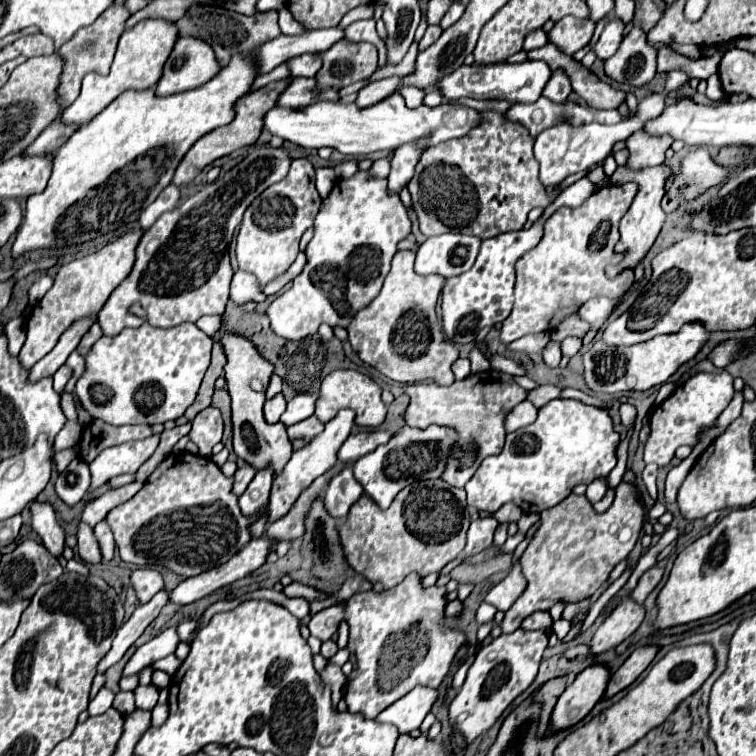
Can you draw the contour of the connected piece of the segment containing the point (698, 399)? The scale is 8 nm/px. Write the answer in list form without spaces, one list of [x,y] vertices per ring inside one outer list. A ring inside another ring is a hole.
[[[701,372],[693,378],[689,378],[685,384],[677,386],[675,392],[661,404],[655,408],[653,416],[651,416],[651,436],[645,444],[645,462],[647,464],[657,464],[659,468],[667,466],[673,456],[675,450],[683,444],[691,444],[695,446],[697,442],[697,432],[703,426],[709,426],[715,422],[715,418],[727,408],[727,404],[733,398],[734,387],[733,378],[727,372],[721,374],[711,374],[711,372]]]

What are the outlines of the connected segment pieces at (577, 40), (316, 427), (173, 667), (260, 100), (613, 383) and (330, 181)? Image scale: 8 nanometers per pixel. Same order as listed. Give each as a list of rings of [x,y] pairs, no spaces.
[[[565,16],[549,32],[549,40],[557,44],[563,52],[575,54],[579,48],[587,46],[593,38],[595,22],[589,18],[575,18],[575,16]]]
[[[309,416],[303,422],[297,422],[293,426],[287,428],[287,434],[291,436],[293,442],[293,450],[303,448],[303,444],[307,444],[315,434],[319,434],[323,430],[323,422],[319,422],[315,416]]]
[[[171,654],[165,658],[158,660],[157,662],[154,662],[151,667],[153,667],[154,670],[162,670],[168,673],[170,676],[173,676],[175,672],[179,669],[181,664],[182,661],[179,660],[175,656],[175,654]]]
[[[279,80],[279,82],[271,82],[267,84],[265,88],[259,88],[259,90],[253,90],[249,94],[245,94],[243,98],[237,100],[235,104],[235,118],[227,124],[227,126],[221,126],[221,128],[215,128],[213,132],[207,132],[201,140],[197,140],[193,144],[193,148],[183,156],[183,160],[179,162],[177,170],[175,170],[175,176],[173,176],[173,184],[175,186],[183,186],[183,184],[189,184],[207,164],[211,164],[213,160],[221,158],[221,156],[227,156],[243,146],[249,146],[253,142],[257,142],[259,134],[261,134],[261,128],[263,128],[263,112],[267,112],[267,108],[275,106],[277,104],[277,96],[279,92],[285,88],[285,82]]]
[[[701,320],[683,324],[679,332],[673,334],[659,334],[647,342],[633,344],[633,346],[607,346],[601,340],[593,342],[593,346],[583,354],[585,364],[585,382],[589,388],[597,392],[629,392],[629,390],[647,390],[651,386],[663,384],[669,376],[685,362],[695,358],[701,346],[709,340],[711,332]]]
[[[330,166],[321,167],[315,170],[315,184],[322,199],[325,199],[335,185],[336,176],[334,169]]]

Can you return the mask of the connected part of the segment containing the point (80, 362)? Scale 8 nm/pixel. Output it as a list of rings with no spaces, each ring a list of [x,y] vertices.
[[[77,350],[67,358],[67,362],[65,362],[71,370],[73,370],[73,376],[71,376],[71,380],[69,380],[69,384],[67,384],[67,392],[71,392],[73,388],[75,388],[75,382],[81,378],[81,372],[85,370],[85,358],[83,356],[79,356],[77,354]]]

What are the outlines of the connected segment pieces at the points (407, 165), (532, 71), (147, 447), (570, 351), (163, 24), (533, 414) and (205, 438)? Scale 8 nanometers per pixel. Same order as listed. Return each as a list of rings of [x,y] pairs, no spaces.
[[[405,144],[403,148],[397,148],[391,158],[391,172],[389,172],[389,192],[399,192],[403,186],[409,184],[415,168],[415,160],[419,160],[421,152],[425,148],[419,148],[415,144]]]
[[[527,60],[521,64],[501,62],[501,64],[489,64],[489,66],[471,64],[471,66],[461,66],[451,76],[445,76],[443,80],[439,80],[439,88],[443,90],[445,98],[453,98],[453,100],[461,96],[469,96],[477,100],[495,98],[495,100],[507,100],[515,104],[515,102],[535,102],[541,96],[549,78],[551,78],[551,68],[539,60]]]
[[[153,434],[143,440],[123,442],[99,452],[99,456],[89,464],[91,468],[91,490],[103,486],[109,478],[137,472],[139,466],[157,450],[161,434]]]
[[[567,337],[561,342],[561,352],[567,352],[567,356],[575,356],[582,347],[582,339],[578,337]]]
[[[143,20],[131,30],[125,30],[119,38],[119,46],[115,52],[115,60],[111,64],[111,72],[107,76],[101,76],[95,72],[87,74],[83,78],[79,98],[63,110],[61,122],[83,126],[91,122],[101,110],[105,110],[121,92],[153,88],[161,76],[161,68],[167,56],[173,50],[175,40],[177,40],[177,28],[173,22],[167,22],[167,20]]]
[[[523,400],[519,402],[517,406],[513,406],[507,414],[505,414],[505,430],[507,432],[515,432],[531,422],[535,422],[537,418],[537,408],[533,402],[529,400]]]
[[[213,406],[201,410],[197,414],[197,424],[201,424],[201,440],[197,440],[199,452],[203,452],[205,456],[211,456],[211,448],[221,440],[221,434],[223,434],[221,412]]]

